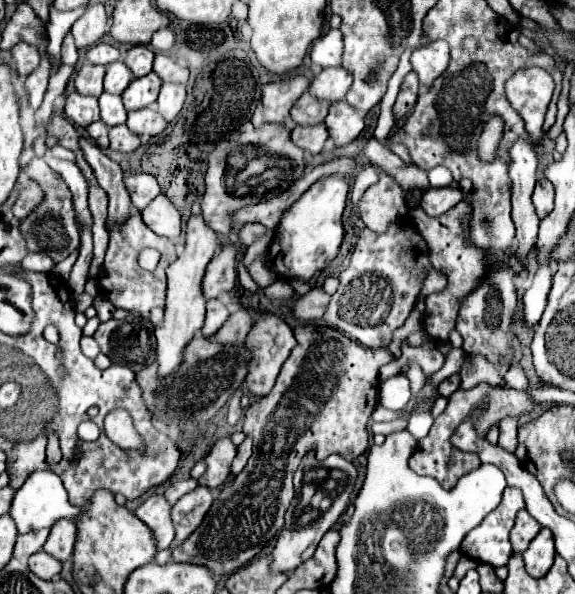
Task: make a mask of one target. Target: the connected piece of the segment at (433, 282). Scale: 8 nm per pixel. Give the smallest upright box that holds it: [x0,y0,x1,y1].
[422,270,446,296]

